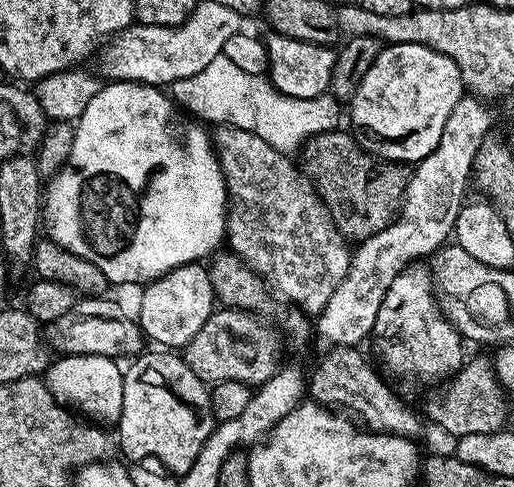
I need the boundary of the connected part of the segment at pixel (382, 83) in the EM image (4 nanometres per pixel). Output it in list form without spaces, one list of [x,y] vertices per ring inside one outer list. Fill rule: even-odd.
[[[420,43],[387,44],[368,67],[355,98],[348,102],[348,121],[350,117],[358,128],[357,136],[365,142],[367,153],[388,161],[417,163],[440,143],[444,123],[463,96],[460,67],[448,55]]]

